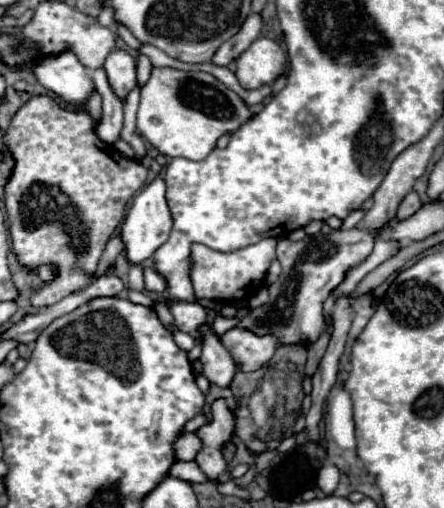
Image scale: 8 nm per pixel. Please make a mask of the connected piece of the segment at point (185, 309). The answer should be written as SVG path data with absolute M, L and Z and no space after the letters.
M177 302L177 306L171 306L171 314L175 316L177 328L191 334L197 340L197 348L201 348L201 340L199 340L197 330L207 320L205 308L199 302Z

